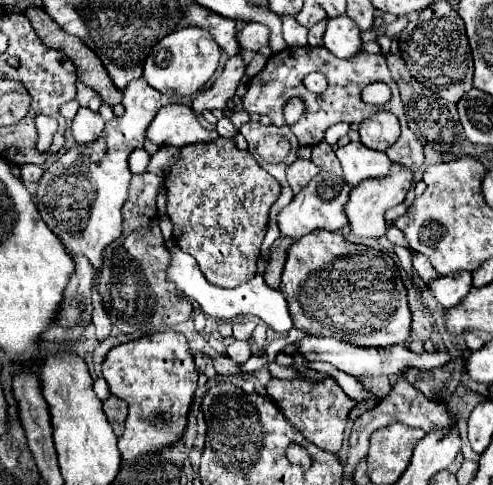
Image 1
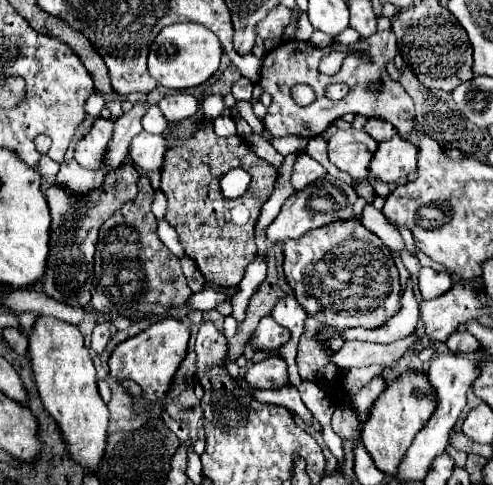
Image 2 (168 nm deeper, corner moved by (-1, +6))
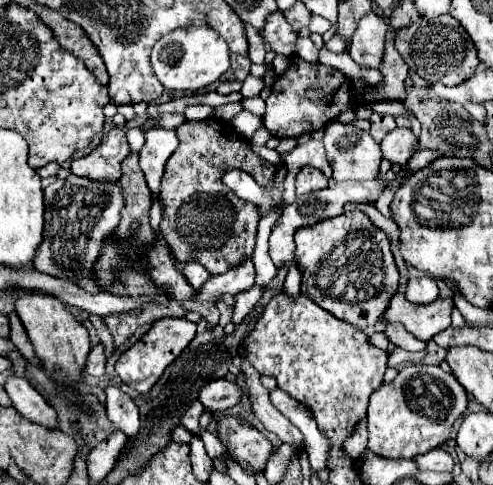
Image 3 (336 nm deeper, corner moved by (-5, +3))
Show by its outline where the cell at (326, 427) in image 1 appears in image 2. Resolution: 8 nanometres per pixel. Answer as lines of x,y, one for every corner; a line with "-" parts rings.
278,356
266,358
258,364
252,364
246,372
246,378
250,388
264,388
264,390
274,390
274,388
284,388
288,384
288,370
286,362

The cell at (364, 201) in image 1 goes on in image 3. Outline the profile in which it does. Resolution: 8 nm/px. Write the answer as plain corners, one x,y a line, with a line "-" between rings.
396,127
382,139
380,145
382,145
382,155
390,163
404,165
414,155
414,149
418,149
418,137
412,133
412,129

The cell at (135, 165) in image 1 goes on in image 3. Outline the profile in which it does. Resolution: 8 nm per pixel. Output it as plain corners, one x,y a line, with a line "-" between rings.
150,127
146,131
146,143
140,149
140,167
146,175
146,183
152,191
152,197
158,197
164,165
176,147
178,147
176,131
164,127

